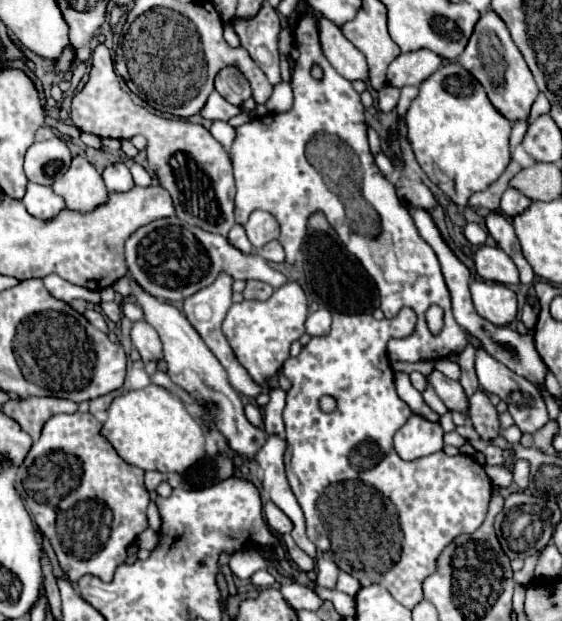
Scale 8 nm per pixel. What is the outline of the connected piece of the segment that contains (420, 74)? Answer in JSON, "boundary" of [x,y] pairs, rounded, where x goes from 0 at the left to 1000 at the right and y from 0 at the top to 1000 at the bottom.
{"boundary":[[[747,79],[733,85],[719,85],[705,92],[687,118],[687,130],[698,140],[722,140],[722,137],[747,137],[762,121],[769,121],[786,105],[786,95],[769,82]]]}

